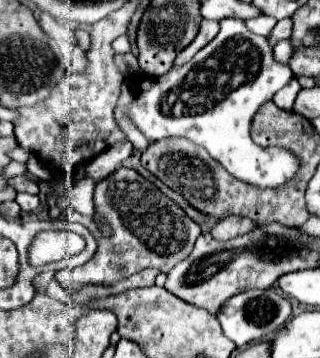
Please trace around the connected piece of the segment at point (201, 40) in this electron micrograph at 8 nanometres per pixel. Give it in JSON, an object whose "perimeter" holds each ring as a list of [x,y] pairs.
{"perimeter":[[[203,20],[201,22],[201,28],[199,28],[199,34],[195,36],[195,40],[179,52],[179,56],[175,58],[175,64],[183,64],[183,62],[189,62],[207,42],[211,42],[211,38],[215,38],[215,34],[219,32],[219,24],[217,22],[211,22],[211,20]]]}

